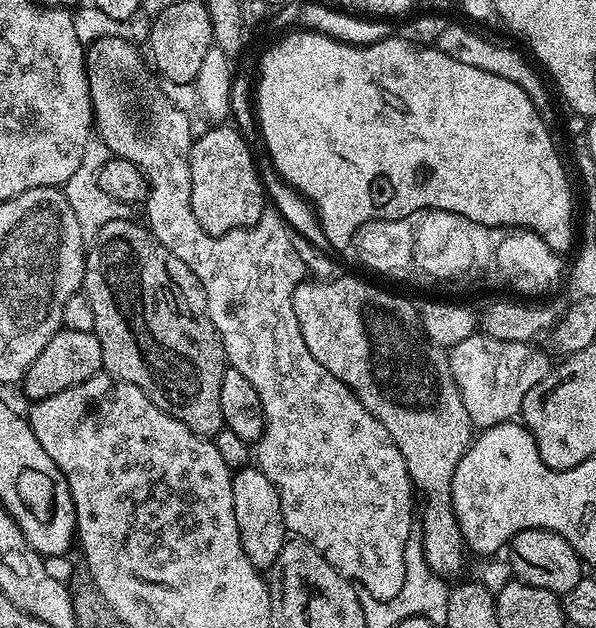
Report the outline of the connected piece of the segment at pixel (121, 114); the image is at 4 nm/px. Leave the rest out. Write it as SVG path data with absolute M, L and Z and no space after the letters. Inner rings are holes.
M120 34L103 37L101 40L88 44L85 52L85 76L89 78L89 96L93 102L95 131L101 142L106 143L116 158L130 159L135 165L139 165L139 169L147 177L150 185L149 198L145 200L143 210L145 210L146 217L149 218L147 220L149 230L153 232L153 236L163 246L171 249L171 253L175 253L175 257L179 257L179 261L183 261L183 265L187 265L191 269L191 273L195 273L199 285L203 285L203 293L207 301L207 313L219 333L221 344L225 347L225 358L228 366L239 369L239 373L243 373L243 377L247 377L247 381L251 381L255 393L259 393L259 401L263 401L265 432L261 434L260 439L255 444L255 463L261 468L262 473L269 478L271 485L275 485L275 489L279 493L279 501L283 505L283 521L286 532L290 536L300 539L303 543L310 543L333 568L356 584L364 594L382 601L395 597L399 593L399 589L403 589L405 584L405 550L411 542L412 535L409 534L412 531L414 534L415 531L415 507L413 511L415 488L412 481L409 480L407 465L403 461L403 453L399 453L399 445L395 445L395 441L391 441L391 433L387 433L387 429L383 429L383 425L379 425L379 421L375 421L375 417L371 417L371 413L367 413L367 409L354 397L350 387L344 387L334 375L327 373L327 369L323 369L323 365L319 365L319 361L315 361L315 357L311 357L311 349L307 349L307 341L303 341L303 333L299 329L299 321L295 321L295 309L293 308L295 289L307 279L305 255L301 252L302 244L299 242L299 236L293 231L292 225L274 209L265 210L253 227L240 227L237 231L228 231L222 235L207 233L203 229L203 225L199 225L199 220L195 218L195 209L191 209L191 161L189 154L193 148L195 130L193 131L192 125L189 124L188 117L177 108L178 104L169 98L166 88L160 87L162 84L159 82L158 76L151 70L143 51L143 56L141 56L140 49L123 38Z

